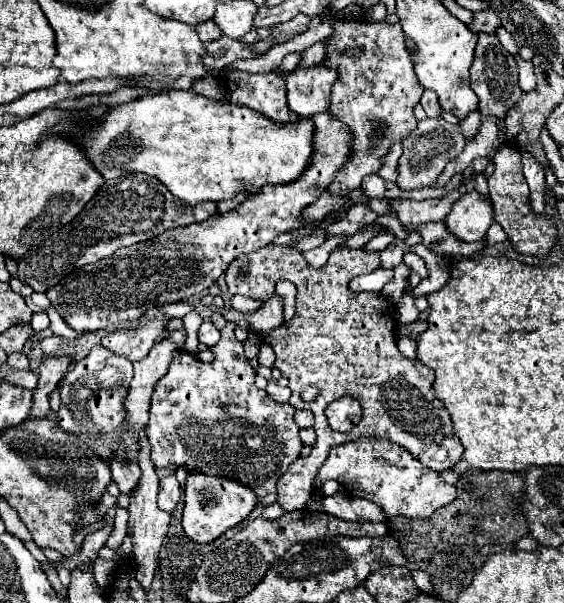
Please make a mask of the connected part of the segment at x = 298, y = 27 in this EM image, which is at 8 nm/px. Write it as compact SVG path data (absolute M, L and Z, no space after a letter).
M295 16L293 20L289 22L283 22L283 24L277 24L273 28L251 28L247 36L243 36L245 42L255 42L257 38L277 38L277 42L285 42L297 34L301 34L307 26L309 26L309 16Z

